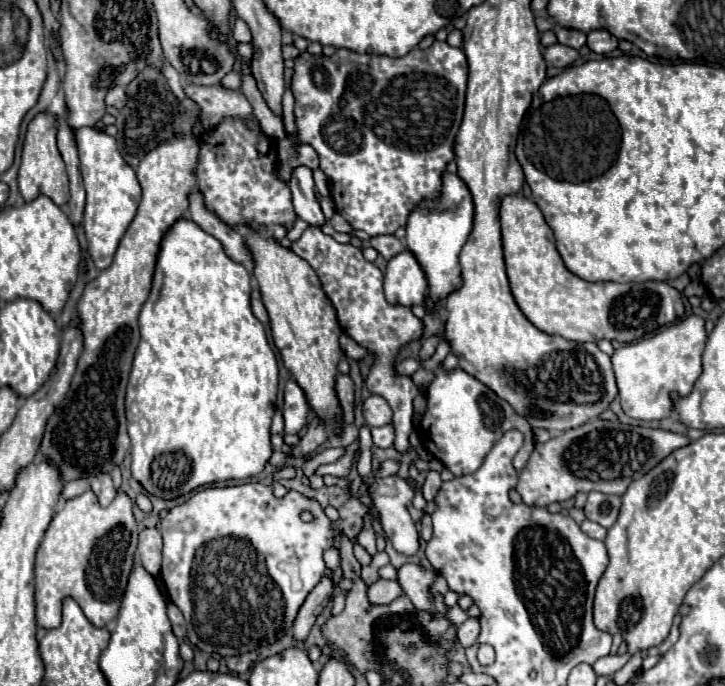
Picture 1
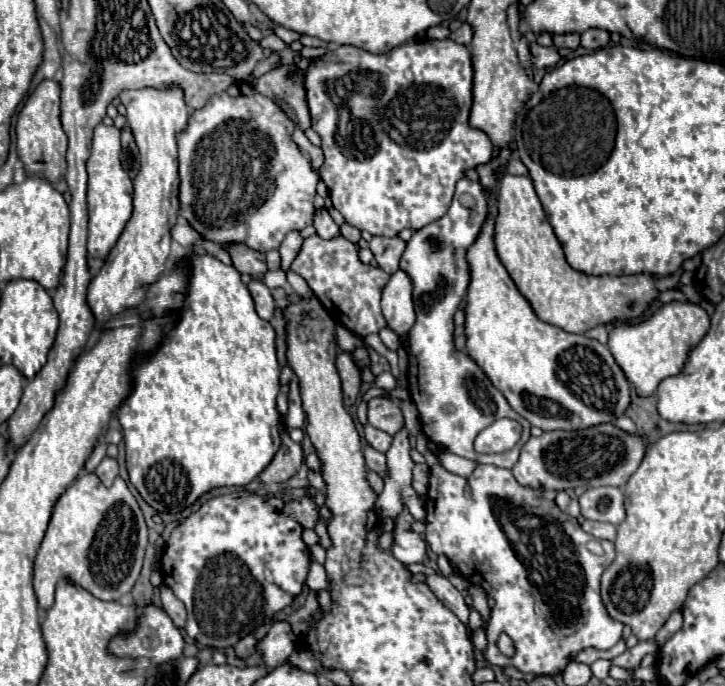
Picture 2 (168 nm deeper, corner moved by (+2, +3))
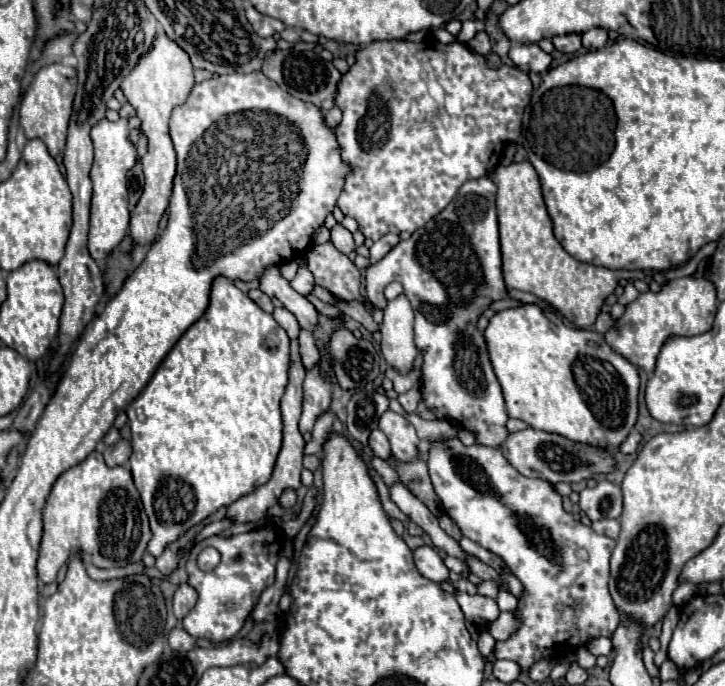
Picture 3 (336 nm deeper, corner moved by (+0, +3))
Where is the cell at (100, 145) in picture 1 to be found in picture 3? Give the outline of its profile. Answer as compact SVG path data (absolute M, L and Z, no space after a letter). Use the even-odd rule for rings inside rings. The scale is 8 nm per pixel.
M120 118L116 122L100 120L90 130L90 138L94 144L94 164L90 170L90 180L94 186L92 194L92 210L90 210L90 234L88 234L88 252L100 262L104 260L124 238L128 228L128 208L126 208L126 174L136 164L138 152L130 142L128 120Z

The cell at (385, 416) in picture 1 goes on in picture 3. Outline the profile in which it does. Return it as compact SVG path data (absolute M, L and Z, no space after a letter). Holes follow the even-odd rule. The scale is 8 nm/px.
M392 410L382 414L378 428L388 436L390 446L392 446L392 456L398 462L412 462L418 458L418 436L414 426L402 416Z

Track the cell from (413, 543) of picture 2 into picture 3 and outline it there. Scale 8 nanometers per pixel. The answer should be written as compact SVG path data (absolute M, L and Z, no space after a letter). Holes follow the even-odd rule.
M422 546L418 550L414 550L414 560L416 560L416 568L420 570L420 574L436 584L446 582L450 570L444 566L440 554L430 548L430 546Z

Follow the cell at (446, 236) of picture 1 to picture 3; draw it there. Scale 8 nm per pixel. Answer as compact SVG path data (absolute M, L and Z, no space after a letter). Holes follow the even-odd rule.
M478 178L478 180L468 180L456 194L456 198L444 208L444 212L440 212L438 216L434 216L430 222L426 222L422 228L418 228L408 240L400 240L398 246L394 246L394 250L390 250L390 254L386 254L382 260L378 260L376 264L370 264L366 268L366 300L382 310L386 306L386 296L384 296L384 288L390 284L390 282L400 282L404 286L404 294L406 298L410 300L412 308L414 308L414 340L416 340L416 346L420 350L424 350L424 364L422 364L422 396L426 400L426 406L432 406L434 408L434 414L436 418L440 420L450 420L450 422L456 422L458 426L470 430L472 434L476 434L476 442L478 444L484 444L484 446L492 446L492 448L500 448L508 436L508 430L506 430L506 420L508 420L508 414L506 414L506 406L504 406L504 396L502 396L502 388L498 384L498 378L494 374L494 368L492 368L492 362L490 362L490 356L488 356L488 348L486 348L486 340L484 340L484 334L476 328L478 324L478 318L482 316L482 312L492 304L492 302L498 302L502 298L508 298L508 290L506 290L506 284L504 284L504 278L502 278L502 258L500 258L500 242L498 242L498 218L496 218L496 184L488 178Z

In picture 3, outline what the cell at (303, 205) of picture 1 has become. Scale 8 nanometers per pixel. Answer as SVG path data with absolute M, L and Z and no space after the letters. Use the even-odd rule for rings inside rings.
M336 224L334 228L332 228L332 238L330 238L330 242L340 250L340 252L344 252L344 254L350 254L354 248L356 248L356 244L354 244L354 238L352 238L352 234L342 226L342 224Z

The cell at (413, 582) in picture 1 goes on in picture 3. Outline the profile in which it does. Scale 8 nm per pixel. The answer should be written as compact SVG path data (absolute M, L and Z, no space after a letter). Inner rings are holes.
M456 592L456 600L466 616L468 622L472 624L486 624L486 622L494 622L500 616L500 608L496 604L494 598L486 598L486 596L470 596L464 592Z

